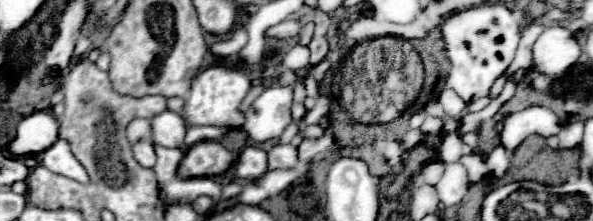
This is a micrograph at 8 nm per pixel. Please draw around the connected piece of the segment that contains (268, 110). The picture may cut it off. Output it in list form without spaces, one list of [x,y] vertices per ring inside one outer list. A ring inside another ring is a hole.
[[[269,87],[265,89],[245,113],[247,121],[239,127],[257,141],[269,141],[281,137],[285,127],[293,121],[291,117],[293,87]]]

